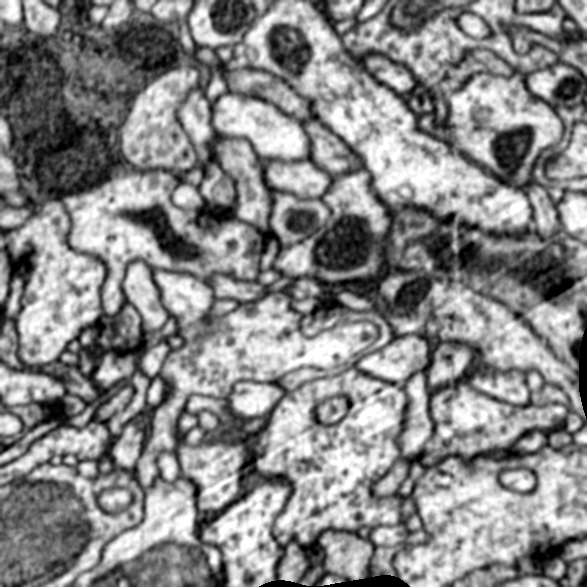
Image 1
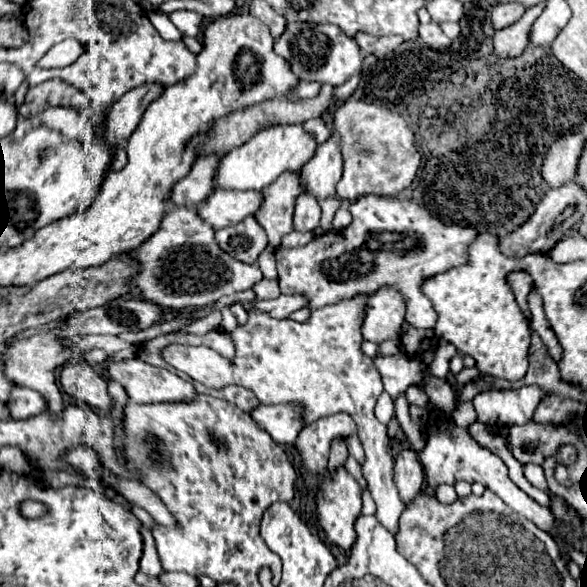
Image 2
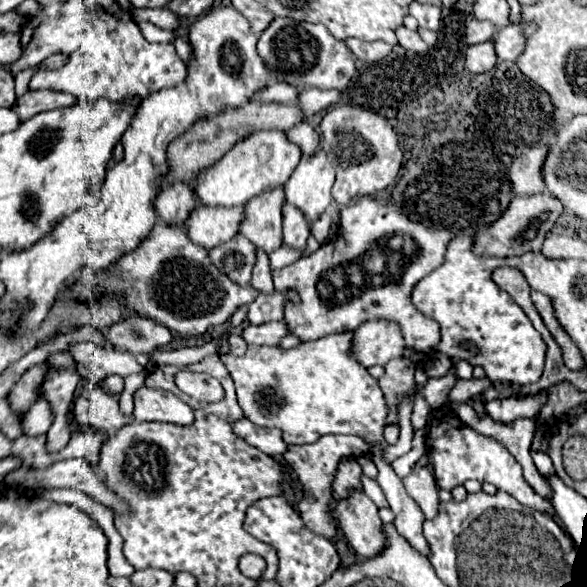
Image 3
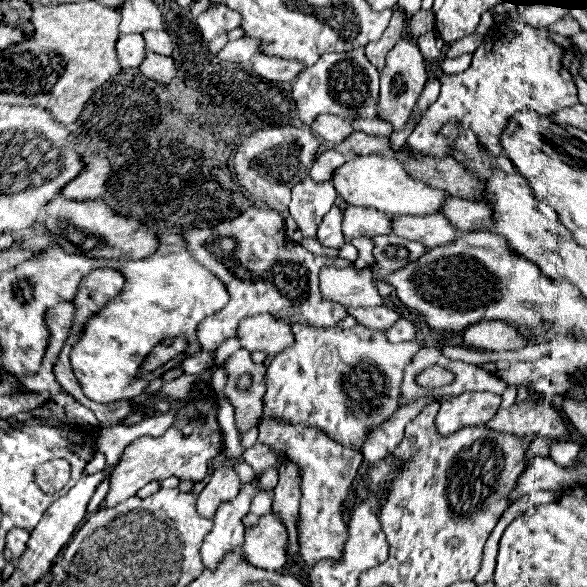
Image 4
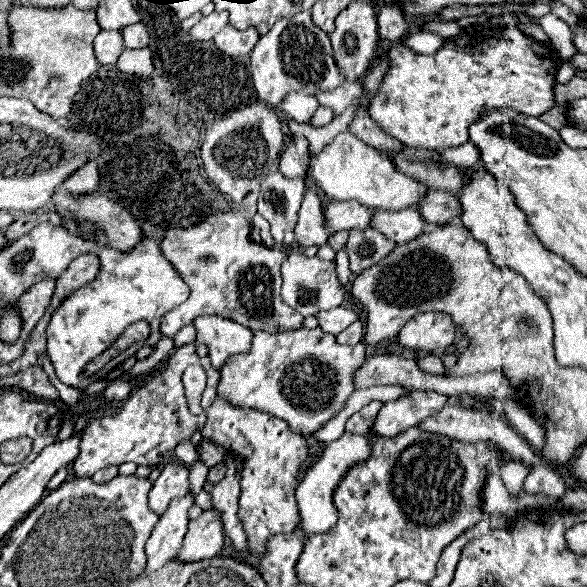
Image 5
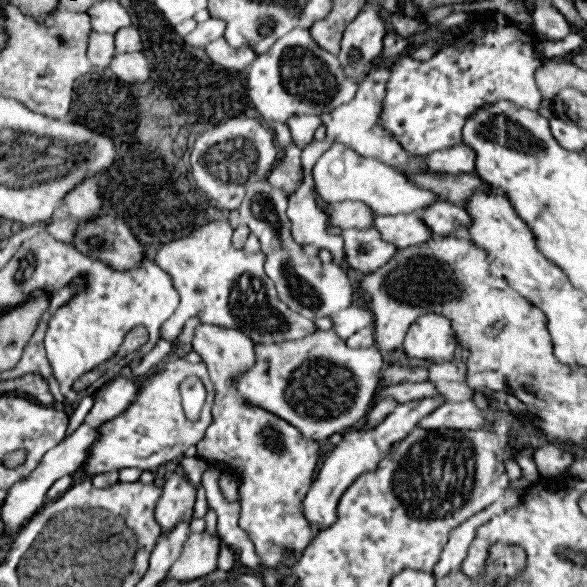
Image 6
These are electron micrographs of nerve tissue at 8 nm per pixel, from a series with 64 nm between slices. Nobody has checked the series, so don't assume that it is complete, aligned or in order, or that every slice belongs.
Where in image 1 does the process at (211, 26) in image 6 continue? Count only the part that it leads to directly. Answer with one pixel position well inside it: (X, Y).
(119, 13)

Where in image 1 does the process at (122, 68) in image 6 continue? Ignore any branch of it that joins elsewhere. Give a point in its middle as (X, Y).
(40, 19)

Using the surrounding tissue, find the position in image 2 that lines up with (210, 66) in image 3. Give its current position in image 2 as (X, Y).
(225, 67)

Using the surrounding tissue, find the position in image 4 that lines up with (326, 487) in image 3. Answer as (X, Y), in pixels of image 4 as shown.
(315, 501)

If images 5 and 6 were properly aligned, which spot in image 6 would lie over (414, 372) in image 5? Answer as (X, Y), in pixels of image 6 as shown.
(426, 373)

